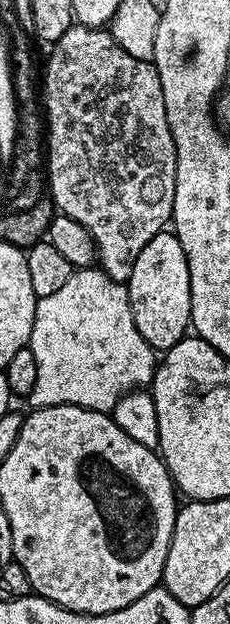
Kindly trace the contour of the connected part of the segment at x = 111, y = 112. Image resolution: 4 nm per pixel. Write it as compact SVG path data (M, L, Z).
M75 25L60 37L50 48L46 59L46 80L41 80L40 91L44 96L44 127L48 132L48 154L44 166L48 172L48 195L54 200L59 212L72 221L76 221L94 238L96 263L103 274L112 281L125 284L132 277L133 265L140 251L152 237L156 237L171 222L174 213L174 194L176 193L176 145L168 125L168 113L164 109L164 89L160 89L160 77L153 62L148 59L137 59L132 53L124 53L120 45L110 36L109 30L101 27L84 27Z

